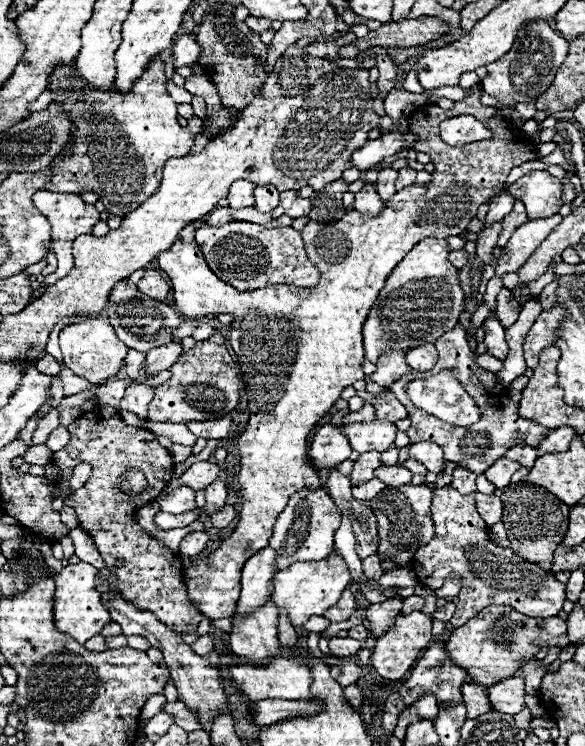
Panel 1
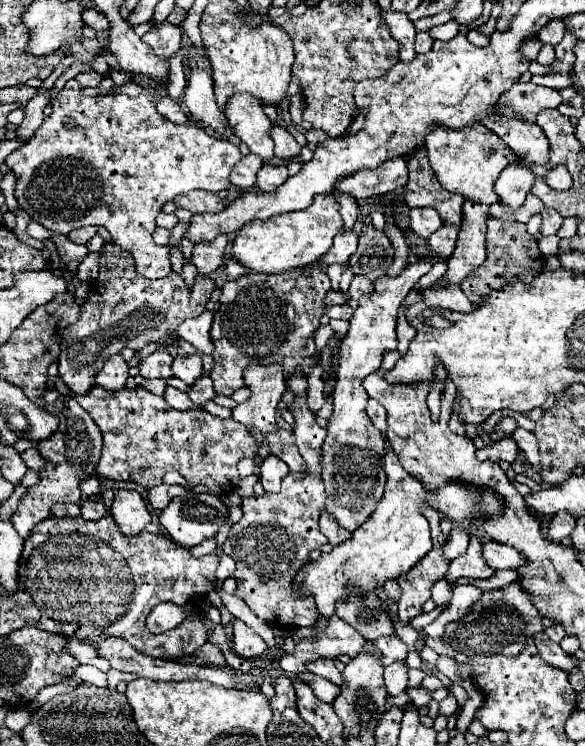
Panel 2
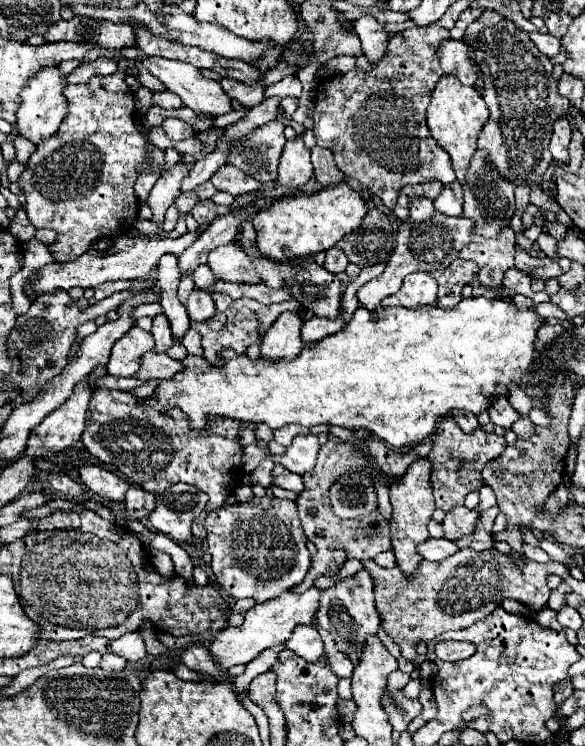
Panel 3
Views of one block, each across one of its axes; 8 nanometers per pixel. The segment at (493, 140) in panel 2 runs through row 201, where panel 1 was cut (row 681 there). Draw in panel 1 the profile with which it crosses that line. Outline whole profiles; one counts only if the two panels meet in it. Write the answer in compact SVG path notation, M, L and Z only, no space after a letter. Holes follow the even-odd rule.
M494 604L478 612L464 626L456 628L448 642L444 644L446 654L452 664L464 668L464 672L472 678L472 682L490 688L502 678L512 676L520 666L522 658L532 658L540 648L560 646L564 648L568 642L567 625L558 616L550 618L530 618L516 612L512 606Z

